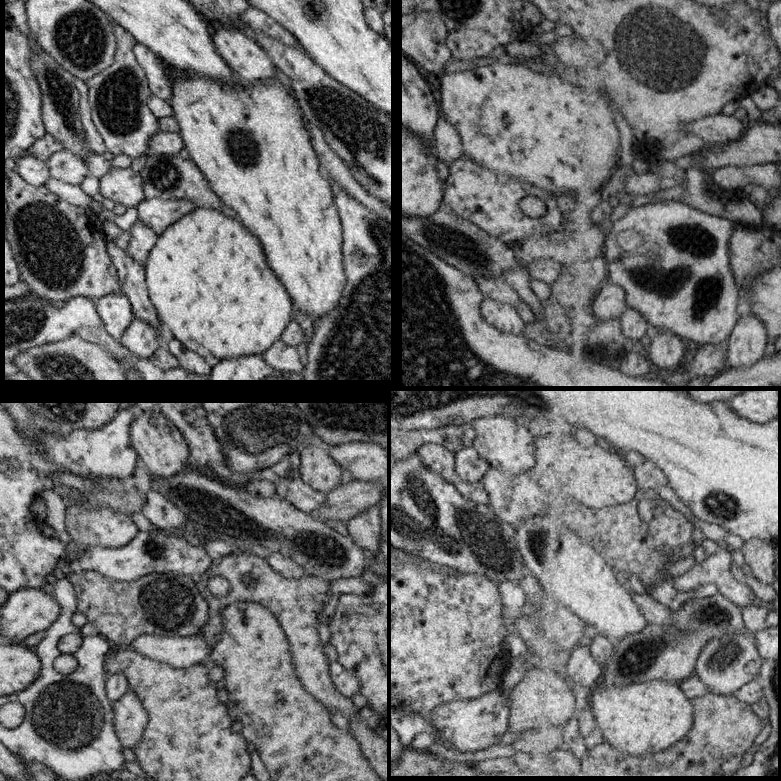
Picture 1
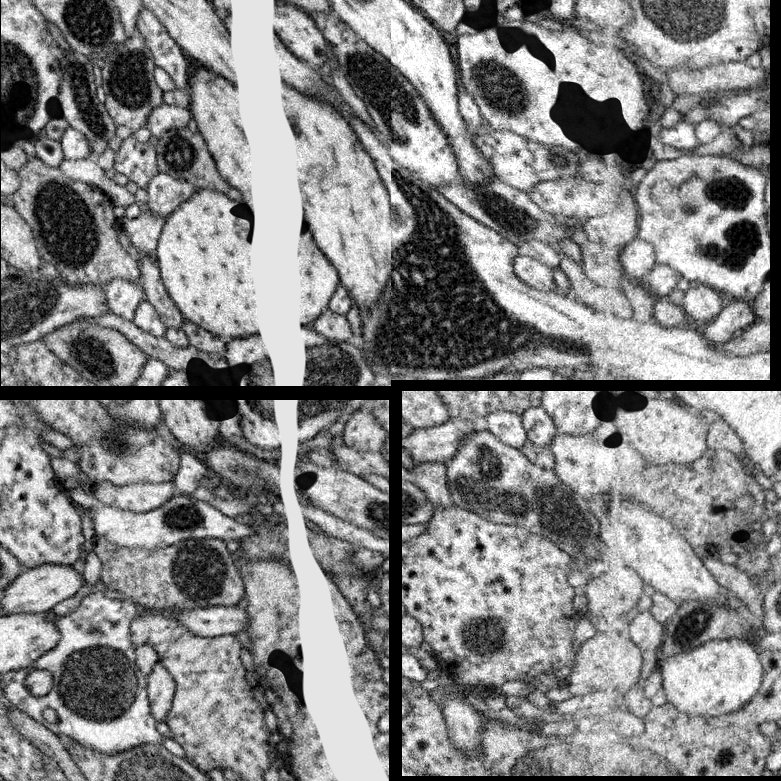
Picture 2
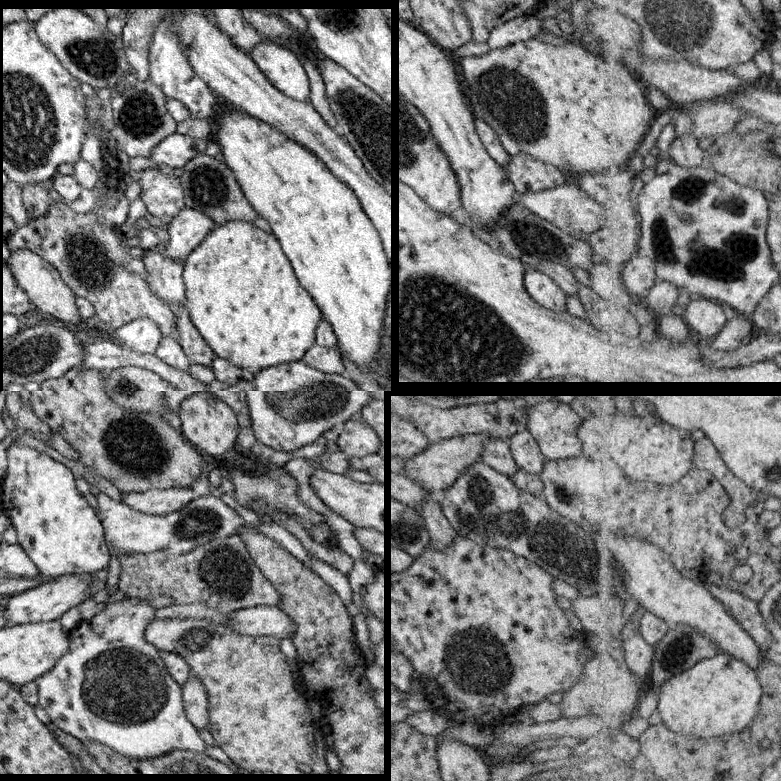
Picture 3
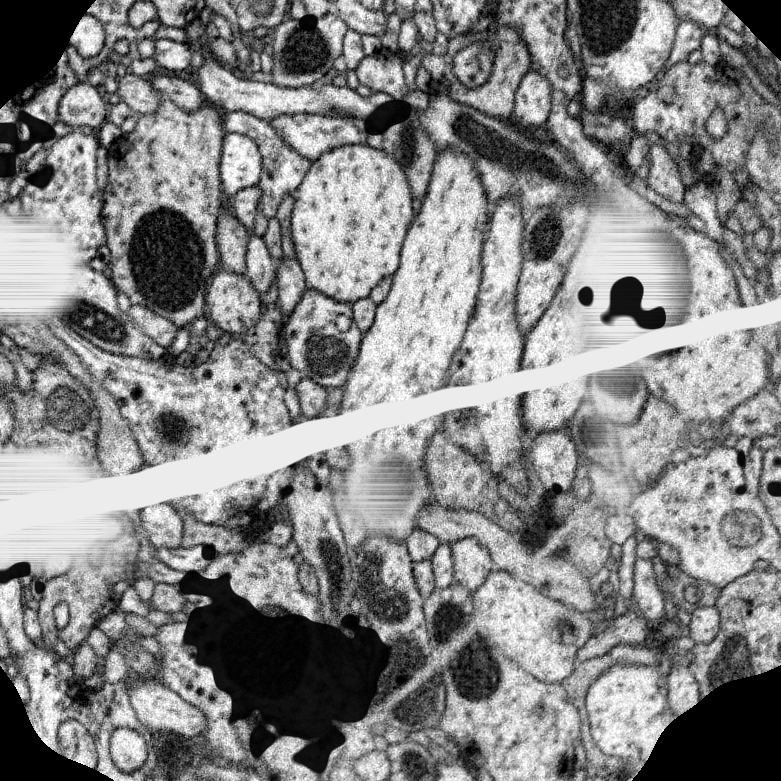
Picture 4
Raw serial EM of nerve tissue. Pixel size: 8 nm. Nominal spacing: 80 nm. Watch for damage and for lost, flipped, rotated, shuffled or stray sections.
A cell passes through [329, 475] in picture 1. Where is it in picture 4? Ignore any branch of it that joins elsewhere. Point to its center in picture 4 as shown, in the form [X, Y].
[311, 397]

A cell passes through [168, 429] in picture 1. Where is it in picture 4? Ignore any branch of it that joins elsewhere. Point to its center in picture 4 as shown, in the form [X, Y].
[234, 303]

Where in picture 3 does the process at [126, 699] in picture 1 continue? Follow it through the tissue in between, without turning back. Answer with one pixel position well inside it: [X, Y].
[193, 695]

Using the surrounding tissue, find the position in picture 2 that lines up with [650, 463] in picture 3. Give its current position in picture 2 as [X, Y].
[667, 445]

